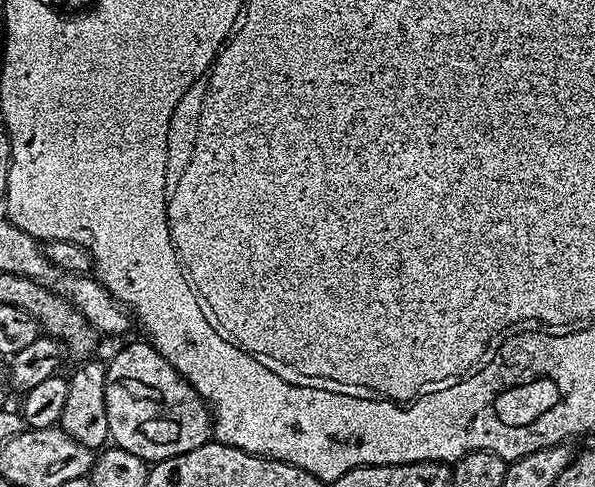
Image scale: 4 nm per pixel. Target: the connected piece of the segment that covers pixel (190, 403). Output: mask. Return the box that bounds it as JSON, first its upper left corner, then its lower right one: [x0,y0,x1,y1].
[105,343,213,464]

